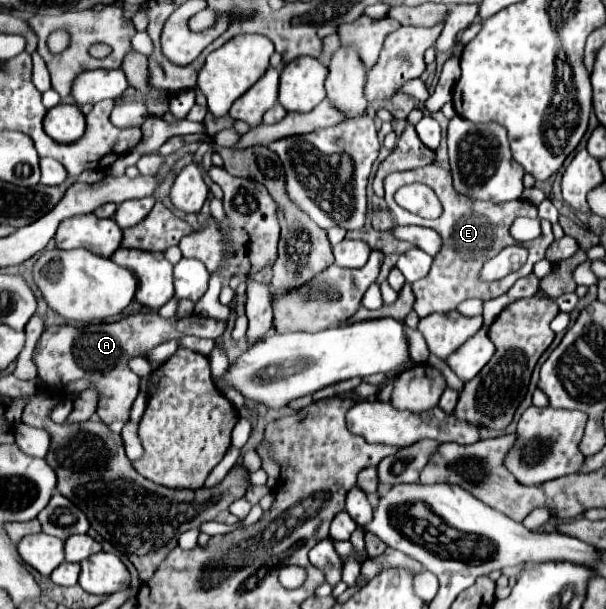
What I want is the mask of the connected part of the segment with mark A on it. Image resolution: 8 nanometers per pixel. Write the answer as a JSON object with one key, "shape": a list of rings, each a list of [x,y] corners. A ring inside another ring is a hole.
{"shape":[[[137,313],[131,317],[123,317],[113,323],[91,323],[85,327],[61,325],[49,327],[43,331],[41,339],[35,347],[35,365],[43,385],[47,387],[65,387],[77,379],[89,379],[93,387],[99,391],[99,407],[97,415],[105,425],[113,421],[129,421],[131,405],[139,393],[139,377],[129,369],[127,361],[135,355],[143,355],[145,351],[171,341],[183,335],[217,339],[223,335],[227,323],[209,319],[209,317],[185,317],[185,319],[163,319],[159,313]]]}

